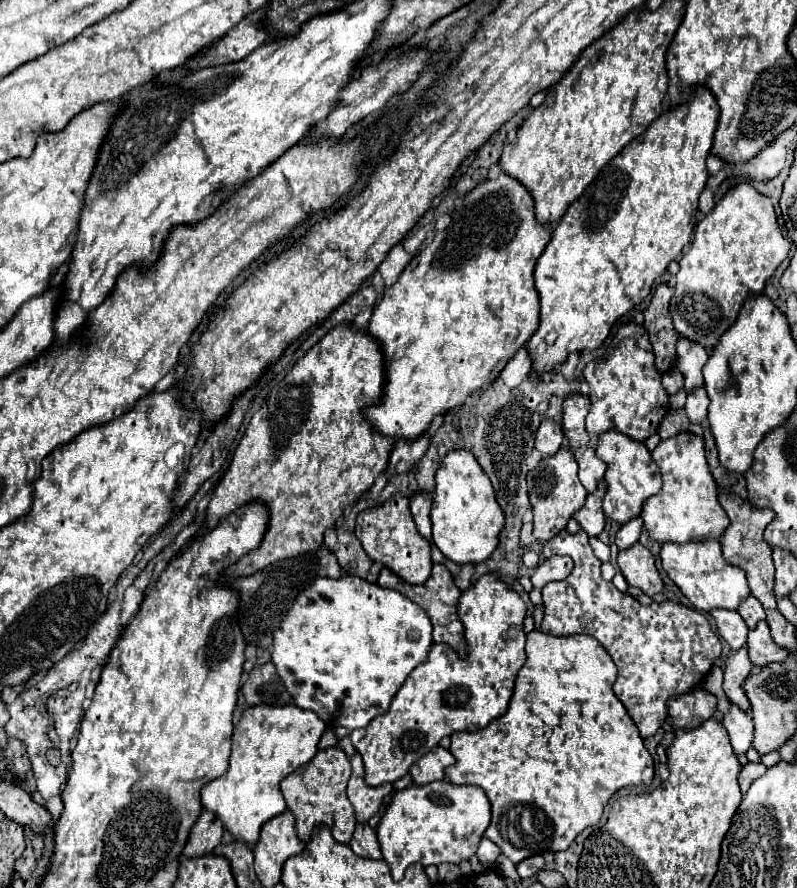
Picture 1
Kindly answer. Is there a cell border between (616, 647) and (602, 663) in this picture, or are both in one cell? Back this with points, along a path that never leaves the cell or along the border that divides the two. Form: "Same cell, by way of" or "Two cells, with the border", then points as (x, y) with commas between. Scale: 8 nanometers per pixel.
Two cells, with the border (555, 636), (587, 634), (601, 643), (617, 666), (618, 675), (613, 685), (613, 691), (616, 698), (625, 706), (627, 712)

